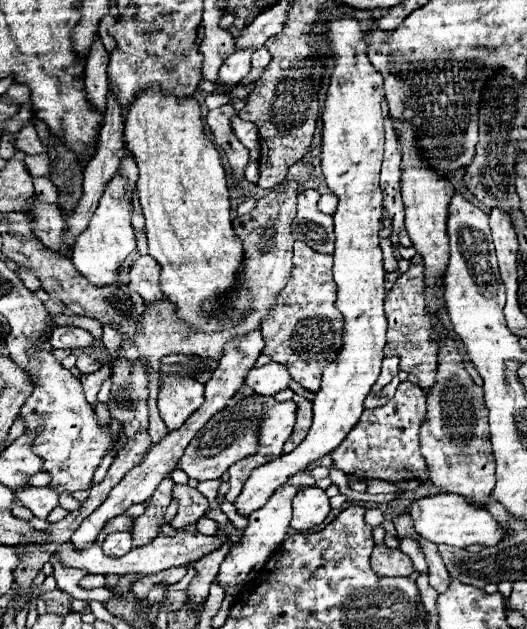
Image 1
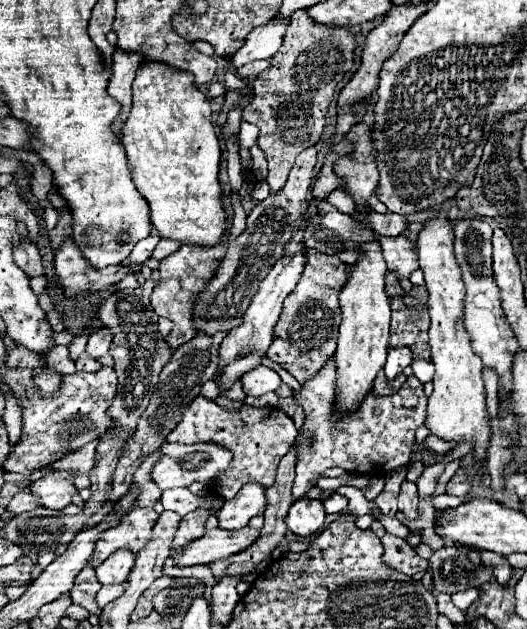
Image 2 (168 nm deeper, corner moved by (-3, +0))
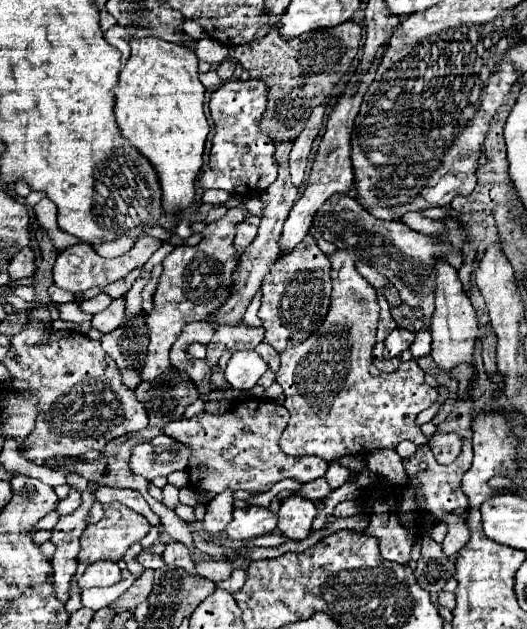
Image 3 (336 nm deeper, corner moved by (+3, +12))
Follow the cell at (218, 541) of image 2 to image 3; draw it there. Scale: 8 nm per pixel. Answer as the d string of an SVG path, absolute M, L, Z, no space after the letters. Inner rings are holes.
M247 506L235 510L235 518L231 520L225 534L231 540L251 540L269 534L275 526L277 526L277 514L273 514L269 508Z

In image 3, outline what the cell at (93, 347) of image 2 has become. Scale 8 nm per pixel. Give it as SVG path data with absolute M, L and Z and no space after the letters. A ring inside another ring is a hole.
M117 298L117 300L113 300L109 304L107 310L95 314L93 320L91 320L91 324L99 332L107 334L107 332L111 332L111 330L115 330L119 326L119 322L123 320L123 316L125 316L125 300L123 298Z

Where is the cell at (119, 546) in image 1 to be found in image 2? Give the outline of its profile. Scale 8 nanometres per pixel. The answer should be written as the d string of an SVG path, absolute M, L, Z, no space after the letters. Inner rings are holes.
M119 548L111 554L111 558L103 560L97 566L97 580L101 584L123 584L129 576L135 554L127 548Z

